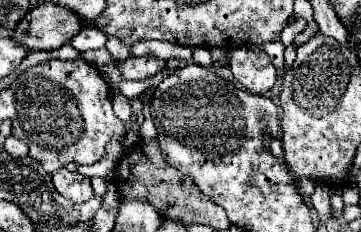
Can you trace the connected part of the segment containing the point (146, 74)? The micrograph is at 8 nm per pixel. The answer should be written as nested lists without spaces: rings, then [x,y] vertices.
[[[130,56],[120,64],[120,72],[126,80],[146,80],[154,74],[158,74],[166,66],[164,60],[154,56]]]

